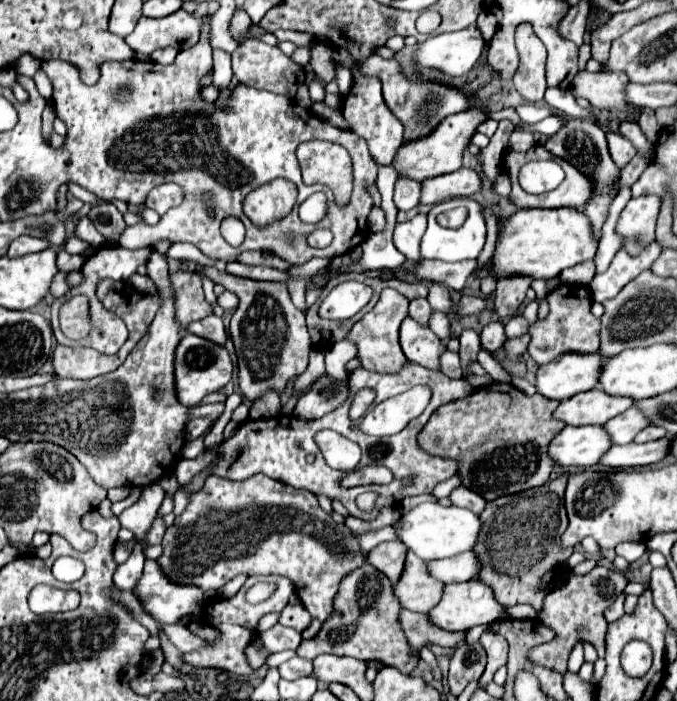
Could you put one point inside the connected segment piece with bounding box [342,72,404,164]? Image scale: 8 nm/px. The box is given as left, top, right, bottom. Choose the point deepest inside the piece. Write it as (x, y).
(365, 111)

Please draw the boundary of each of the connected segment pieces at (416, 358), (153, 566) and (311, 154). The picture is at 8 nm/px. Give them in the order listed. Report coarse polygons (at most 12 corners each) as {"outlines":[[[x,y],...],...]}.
{"outlines":[[[406,316],[400,326],[404,356],[440,370],[446,350],[424,324]],[[156,560],[132,594],[160,624],[202,610],[202,590],[166,580]],[[322,140],[298,148],[304,184],[328,186],[346,206],[352,162]]]}

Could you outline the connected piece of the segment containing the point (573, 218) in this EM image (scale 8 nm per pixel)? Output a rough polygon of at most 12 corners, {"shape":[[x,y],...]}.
{"shape":[[576,208],[502,218],[478,278],[554,278],[598,244]]}

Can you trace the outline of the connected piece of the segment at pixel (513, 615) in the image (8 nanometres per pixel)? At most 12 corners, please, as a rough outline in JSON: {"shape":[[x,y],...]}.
{"shape":[[528,604],[506,608],[506,618],[536,618]]}

